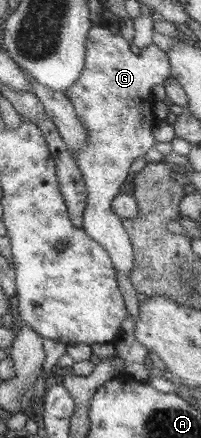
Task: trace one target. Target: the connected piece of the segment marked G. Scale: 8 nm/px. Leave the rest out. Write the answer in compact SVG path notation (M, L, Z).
M102 21L99 25L90 24L82 73L62 91L72 102L78 120L88 130L86 147L74 153L86 181L88 196L83 228L93 240L111 252L116 271L129 276L135 267L134 244L111 203L124 185L132 163L154 145L152 87L171 76L171 65L166 52L152 47L134 55L128 40L120 33L113 35Z

